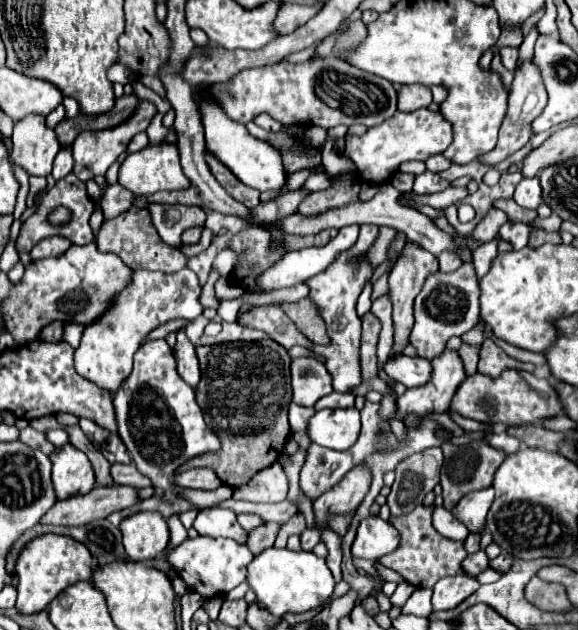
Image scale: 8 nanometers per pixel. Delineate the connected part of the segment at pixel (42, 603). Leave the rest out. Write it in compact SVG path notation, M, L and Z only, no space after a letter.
M44 534L36 540L32 540L20 554L16 564L16 576L18 576L18 600L16 610L22 614L38 614L50 606L50 602L68 586L90 580L94 574L94 558L80 544L78 540L58 536L58 534Z

